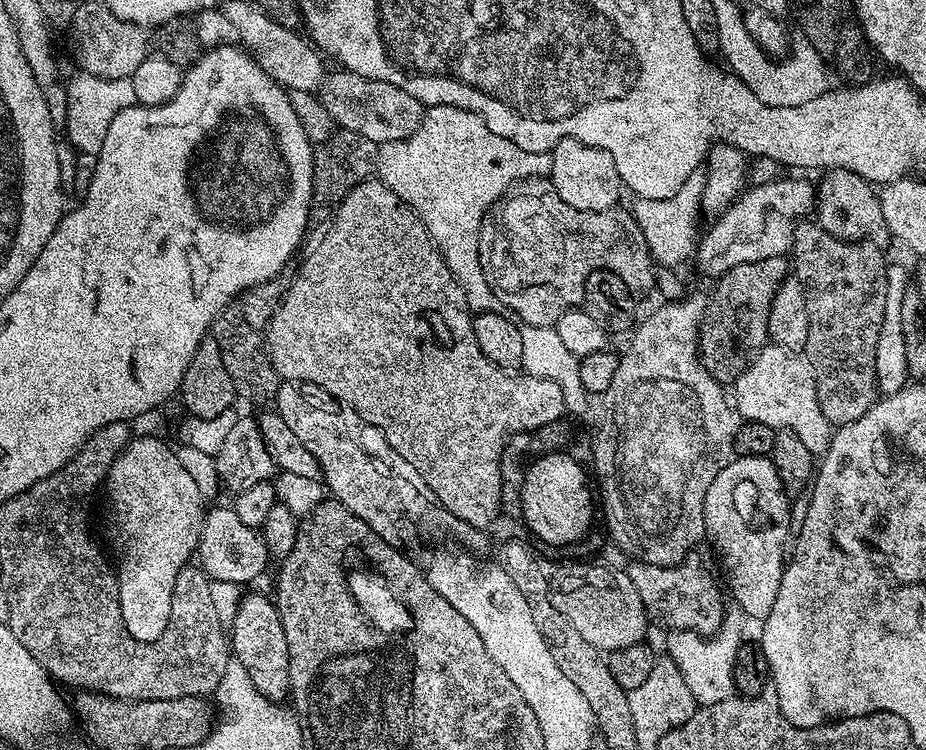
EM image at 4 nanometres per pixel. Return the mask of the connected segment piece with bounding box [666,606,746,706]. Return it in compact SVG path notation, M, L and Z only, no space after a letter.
M736 606L729 607L724 613L721 626L711 638L705 638L697 632L673 631L668 640L666 656L677 664L686 686L692 691L697 705L703 706L728 700L736 692L734 686L734 654L738 646L745 643L744 623L746 617Z

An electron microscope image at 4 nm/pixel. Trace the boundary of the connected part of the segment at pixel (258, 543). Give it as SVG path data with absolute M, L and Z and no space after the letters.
M209 507L204 514L204 529L200 535L198 564L213 581L224 584L248 584L268 568L268 544L257 529L240 521L235 507Z

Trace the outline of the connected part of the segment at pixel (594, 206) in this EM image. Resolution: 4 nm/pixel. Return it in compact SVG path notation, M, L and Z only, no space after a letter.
M563 136L552 148L552 171L550 179L554 190L558 190L558 198L566 202L566 206L574 206L579 212L601 212L607 208L617 207L616 200L622 193L618 166L614 166L614 158L606 154L604 148L588 146L586 142L575 140L573 136Z

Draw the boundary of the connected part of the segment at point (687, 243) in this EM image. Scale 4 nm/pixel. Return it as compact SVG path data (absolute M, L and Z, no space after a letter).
M696 171L685 182L682 190L674 194L674 198L651 200L650 198L635 197L630 204L630 211L636 217L638 226L652 252L652 259L662 266L679 266L684 259L691 257L698 245L698 231L696 232L696 215L701 215L704 198L703 171Z

